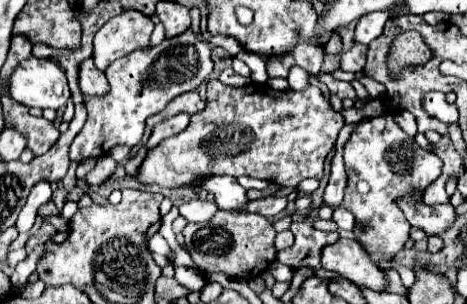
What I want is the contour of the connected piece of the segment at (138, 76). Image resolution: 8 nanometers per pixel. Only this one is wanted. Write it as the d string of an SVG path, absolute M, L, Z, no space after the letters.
M192 29L186 33L164 39L156 47L138 49L118 61L114 61L106 71L110 93L104 97L86 97L84 105L88 109L88 119L74 137L70 145L70 161L84 161L90 157L104 157L116 145L134 147L144 135L144 125L150 115L160 113L174 97L194 91L212 73L210 45L200 41Z

